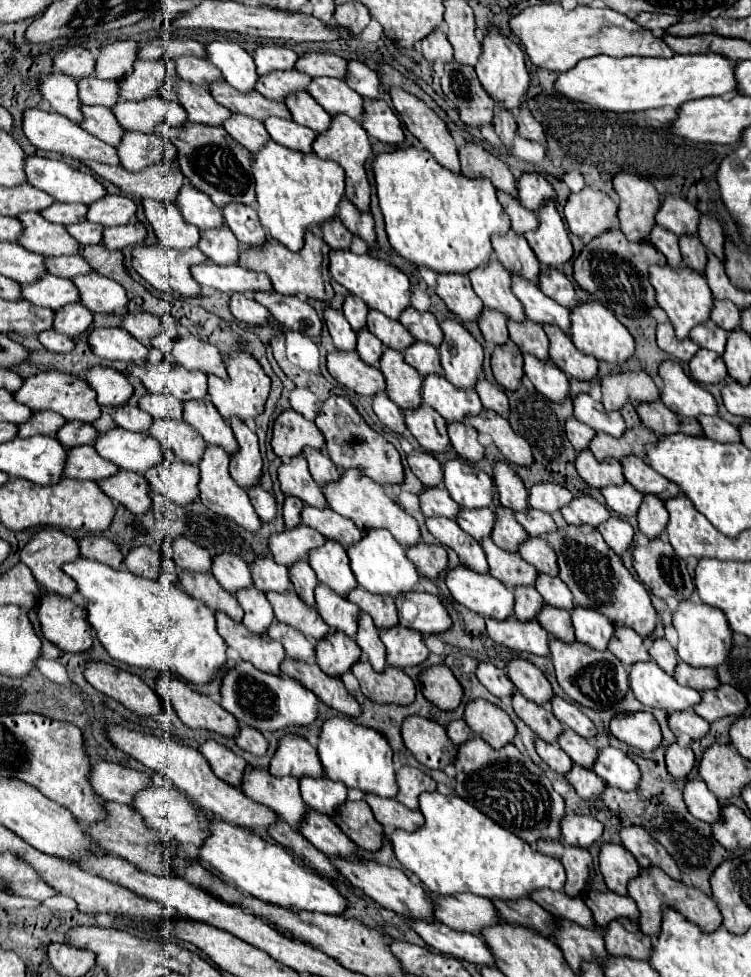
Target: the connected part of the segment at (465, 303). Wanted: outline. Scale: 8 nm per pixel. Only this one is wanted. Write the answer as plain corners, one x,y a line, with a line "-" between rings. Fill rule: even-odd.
438,273
436,293
460,319
476,321
480,317
484,305
474,293
468,277
460,277
456,273

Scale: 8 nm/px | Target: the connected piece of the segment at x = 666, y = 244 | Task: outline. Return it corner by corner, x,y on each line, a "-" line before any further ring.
654,225
652,233
650,233
650,243
664,253
666,261
670,267
680,267
682,263
682,255
678,249
678,237
674,233
668,233
664,227

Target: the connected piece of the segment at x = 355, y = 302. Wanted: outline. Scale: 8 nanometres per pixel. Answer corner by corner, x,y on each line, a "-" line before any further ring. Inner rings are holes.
348,295
342,303
342,311
348,319
348,323
352,325
354,331
360,329
360,325
366,325
366,315
368,315
368,305
356,297
356,295

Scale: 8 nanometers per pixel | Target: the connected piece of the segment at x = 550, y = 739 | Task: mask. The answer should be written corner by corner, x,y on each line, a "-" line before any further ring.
512,693
512,707
516,715
546,743
556,743
560,731
564,729
562,723
552,715
546,705
538,705
534,701
526,701
522,693

